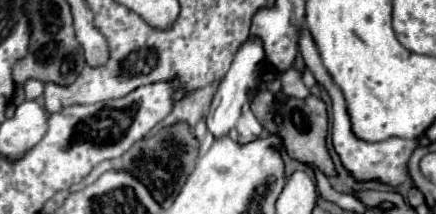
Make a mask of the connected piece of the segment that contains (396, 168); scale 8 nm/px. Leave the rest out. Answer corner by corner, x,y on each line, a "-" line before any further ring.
302,29
300,31
300,53
304,57
304,63
308,65
308,69
314,73
316,81
322,83
332,99
332,109
334,109
334,115
332,115
332,145
344,165
344,169
356,179
356,181
378,181
382,185
390,185
390,187
398,187
406,181
408,177
408,161
410,161
410,155
414,153
416,147
420,147
420,139
398,139
398,137
392,137
392,139
386,139
386,141
380,141
380,143
366,143
366,141
360,141
354,137
352,129
350,129
350,117
346,113
346,101
344,101
344,95
342,91
336,87
336,83
330,79
328,71
324,69
322,65
322,59
318,55
318,49
312,41
312,35
308,33
308,29

